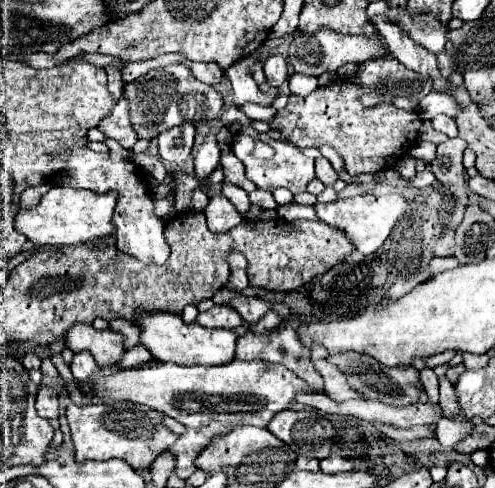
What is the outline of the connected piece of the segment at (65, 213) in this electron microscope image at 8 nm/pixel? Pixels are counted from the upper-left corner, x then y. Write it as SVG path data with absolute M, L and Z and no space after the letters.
M52 186L32 210L20 210L16 214L16 230L24 234L34 246L72 246L86 244L98 238L114 234L112 214L116 208L116 192L92 192L70 186Z

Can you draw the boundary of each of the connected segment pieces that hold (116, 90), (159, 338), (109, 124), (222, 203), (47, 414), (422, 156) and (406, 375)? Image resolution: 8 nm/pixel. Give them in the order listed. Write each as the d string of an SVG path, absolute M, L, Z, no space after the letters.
M108 66L108 68L106 68L106 74L108 74L108 92L112 94L114 102L118 102L120 96L122 96L122 86L124 86L122 74L120 74L120 70L116 70L114 66Z
M136 312L134 324L140 328L140 344L146 346L154 360L176 364L228 364L234 358L236 334L224 328L204 328L198 322L186 324L180 314L172 312Z
M122 98L104 120L100 120L98 130L104 132L108 138L114 138L122 148L132 148L136 144L136 132L132 130L132 122L128 116L128 102Z
M222 194L210 198L210 204L206 206L204 214L206 214L206 220L208 220L208 228L212 232L228 232L236 224L242 222L242 216L234 208L234 204Z
M40 388L38 390L36 410L38 410L38 416L42 416L46 420L58 418L58 396L52 388Z
M418 142L416 146L410 148L410 154L418 160L422 160L424 164L430 164L434 160L434 154L436 154L436 144L432 142Z
M344 352L344 354L334 354L328 358L332 364L336 364L348 378L350 386L360 390L364 396L372 398L372 400L380 400L384 404L394 404L394 406L404 406L404 404L414 404L418 402L422 388L420 376L416 372L416 368L388 368L384 364L378 364L374 358L370 356L360 356L358 352Z

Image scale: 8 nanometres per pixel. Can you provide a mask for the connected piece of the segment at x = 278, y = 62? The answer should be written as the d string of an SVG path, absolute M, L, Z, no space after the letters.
M276 54L276 56L270 56L266 62L264 62L264 74L266 74L266 80L270 86L280 86L286 78L288 78L288 64L286 60Z

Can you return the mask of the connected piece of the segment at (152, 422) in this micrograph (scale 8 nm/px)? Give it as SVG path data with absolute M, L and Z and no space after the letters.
M134 402L118 404L70 404L66 410L76 460L126 460L134 470L150 466L164 448L176 442L176 434L164 428L164 414Z

